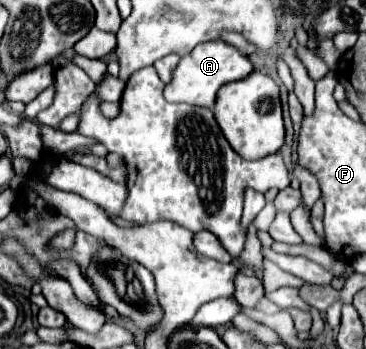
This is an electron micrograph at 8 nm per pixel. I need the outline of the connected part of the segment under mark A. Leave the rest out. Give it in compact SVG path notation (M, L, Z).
M217 39L217 41L207 41L199 43L189 55L185 55L173 75L173 81L165 87L165 99L171 103L189 103L189 105L199 105L199 107L215 107L215 95L221 85L231 83L231 81L241 81L253 71L251 61L247 55L237 51L233 45Z

